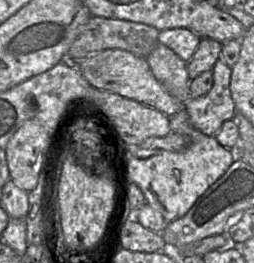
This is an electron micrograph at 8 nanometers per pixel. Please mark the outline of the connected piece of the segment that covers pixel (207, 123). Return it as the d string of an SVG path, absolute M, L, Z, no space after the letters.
M220 56L212 72L210 91L203 96L189 98L184 104L191 124L208 136L215 136L222 124L237 114L230 90L232 68Z

